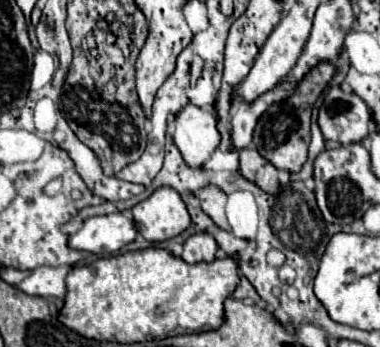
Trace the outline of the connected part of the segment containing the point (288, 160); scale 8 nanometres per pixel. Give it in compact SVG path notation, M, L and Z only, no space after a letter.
M330 61L318 63L298 83L296 91L288 99L284 99L282 103L270 105L264 111L264 115L258 119L258 125L256 125L254 137L252 137L254 149L266 161L270 161L276 169L298 173L302 169L302 165L306 163L308 145L310 145L310 117L312 117L312 107L314 107L316 99L320 97L320 93L324 91L324 87L332 81L334 75L336 75L336 67Z

